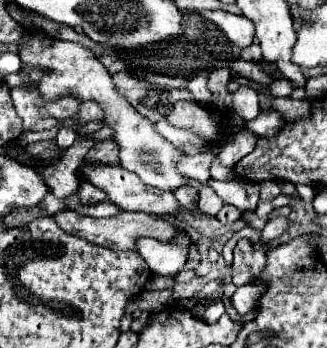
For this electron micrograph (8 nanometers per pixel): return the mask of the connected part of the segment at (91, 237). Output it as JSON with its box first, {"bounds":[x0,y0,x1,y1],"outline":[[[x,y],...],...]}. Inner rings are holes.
{"bounds":[55,209,177,251],"outline":[[[67,209],[67,211],[55,213],[55,219],[57,219],[57,225],[61,229],[65,229],[67,233],[73,233],[75,237],[87,239],[93,245],[101,245],[101,247],[109,247],[109,249],[131,249],[131,251],[135,251],[139,237],[153,237],[157,241],[171,241],[177,233],[177,225],[173,221],[167,221],[167,219],[161,219],[155,215],[147,215],[147,213],[125,213],[125,211],[121,211],[121,213],[107,217],[107,219],[95,219],[95,217],[85,217],[85,215],[79,215],[77,211]]]}

